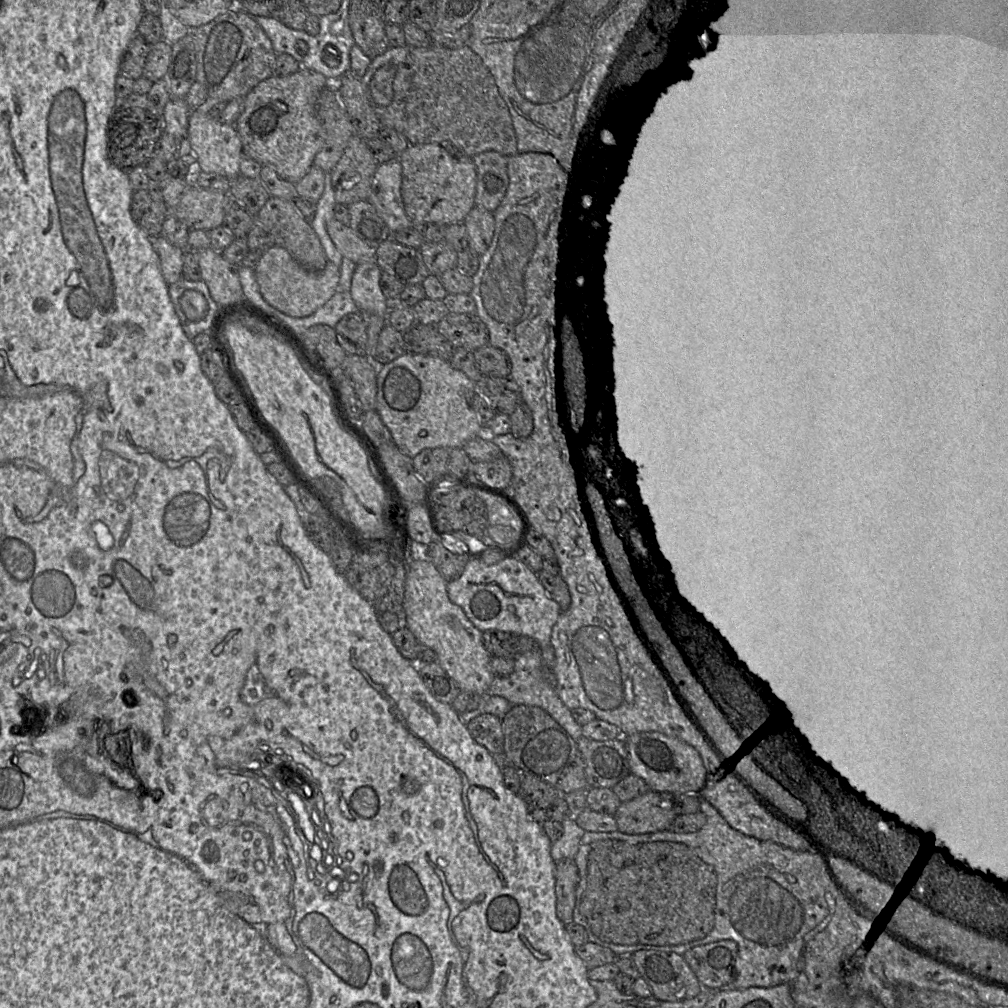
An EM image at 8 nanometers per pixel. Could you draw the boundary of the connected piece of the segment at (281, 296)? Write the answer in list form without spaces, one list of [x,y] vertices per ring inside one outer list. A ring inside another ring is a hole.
[[[272,245],[261,253],[254,273],[263,299],[278,311],[291,317],[310,316],[339,290],[340,267],[328,262],[321,271],[309,271],[286,249],[278,245]]]

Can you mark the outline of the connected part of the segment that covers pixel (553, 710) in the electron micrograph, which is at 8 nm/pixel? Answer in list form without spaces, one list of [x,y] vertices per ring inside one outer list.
[[[533,650],[518,656],[521,656],[521,659],[515,658],[513,672],[509,676],[494,677],[485,695],[502,696],[512,705],[528,705],[541,708],[562,726],[574,740],[578,740],[582,736],[582,726],[575,721],[570,709],[559,698],[552,668],[547,668],[544,665],[541,651]]]

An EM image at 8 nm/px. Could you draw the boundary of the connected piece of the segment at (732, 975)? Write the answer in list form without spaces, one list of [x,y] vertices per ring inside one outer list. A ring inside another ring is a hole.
[[[732,940],[697,946],[682,956],[703,989],[720,990],[732,983],[737,976],[738,946]]]

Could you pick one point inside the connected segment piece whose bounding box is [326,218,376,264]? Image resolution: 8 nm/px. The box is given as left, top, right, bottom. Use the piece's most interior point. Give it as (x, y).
(350, 246)

